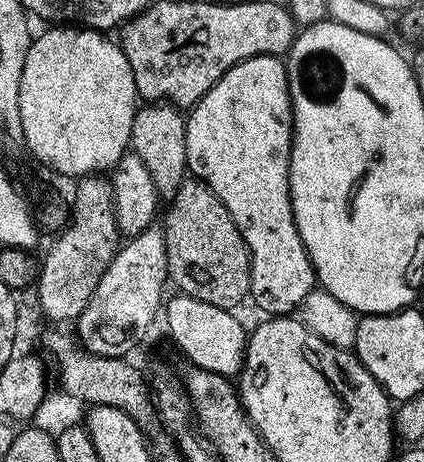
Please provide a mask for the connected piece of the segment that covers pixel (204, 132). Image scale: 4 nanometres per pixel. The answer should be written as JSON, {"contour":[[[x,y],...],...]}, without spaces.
{"contour":[[[280,56],[252,57],[241,61],[197,100],[188,110],[185,123],[187,159],[184,164],[227,207],[235,227],[249,248],[251,283],[249,297],[265,315],[289,315],[300,310],[303,299],[315,287],[313,264],[295,227],[289,194],[289,160],[293,146],[293,108],[285,61]]]}

